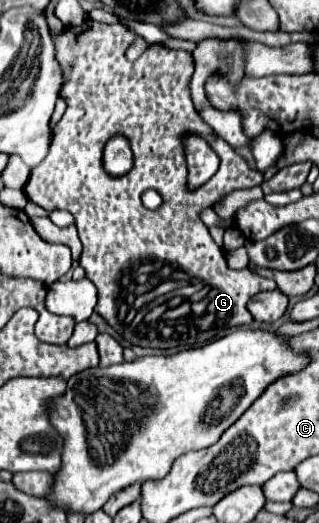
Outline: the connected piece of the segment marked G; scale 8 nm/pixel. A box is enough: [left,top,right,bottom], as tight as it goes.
[26,21,276,349]

